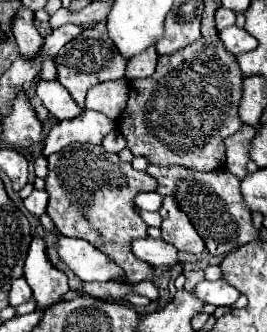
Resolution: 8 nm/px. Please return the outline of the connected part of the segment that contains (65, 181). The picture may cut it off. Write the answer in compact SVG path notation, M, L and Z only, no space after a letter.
M72 143L48 157L48 177L44 189L50 195L46 213L60 235L86 239L96 249L104 251L126 271L126 279L130 283L152 279L152 267L132 255L130 241L146 237L146 223L136 211L134 195L140 191L154 191L154 177L144 171L136 171L130 163L122 163L116 153L104 151L102 145Z

